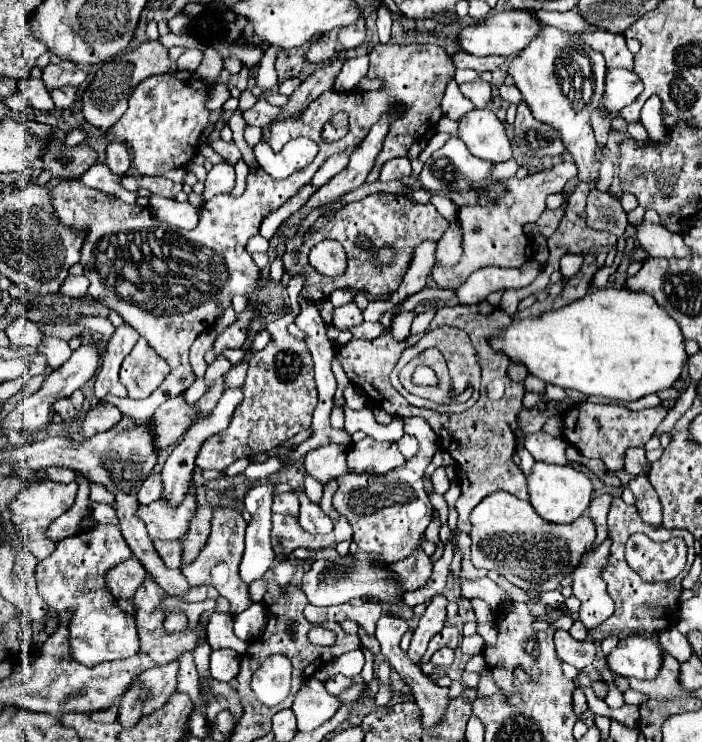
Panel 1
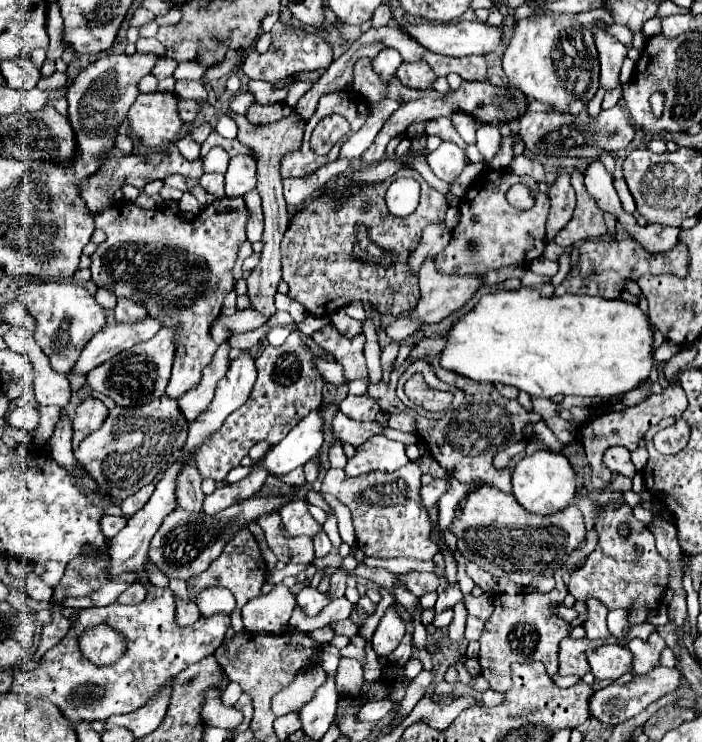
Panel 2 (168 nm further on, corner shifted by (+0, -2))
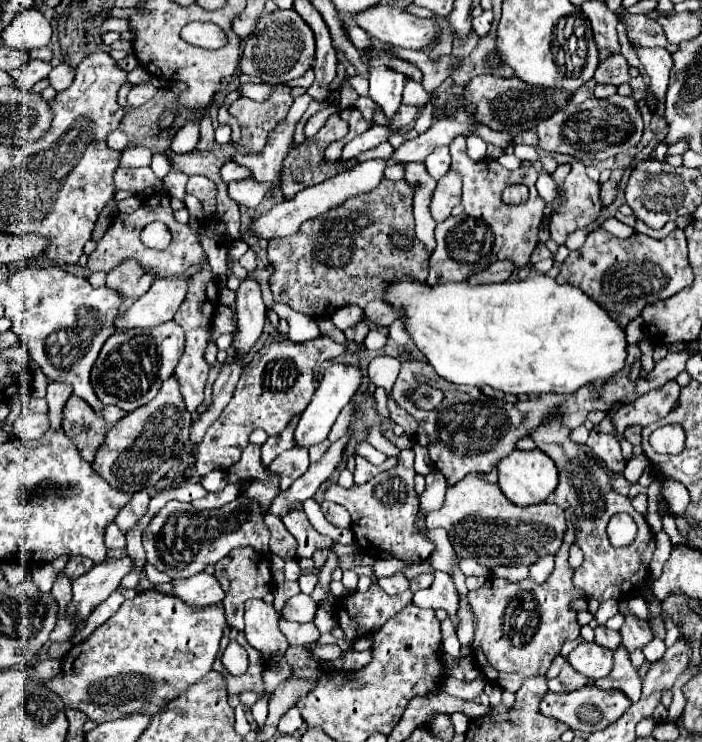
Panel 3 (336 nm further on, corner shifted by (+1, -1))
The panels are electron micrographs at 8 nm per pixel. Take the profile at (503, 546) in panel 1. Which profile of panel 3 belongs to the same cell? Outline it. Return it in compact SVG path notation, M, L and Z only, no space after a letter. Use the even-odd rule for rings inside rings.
M467 475L465 479L461 479L459 483L451 485L447 489L445 505L439 511L433 511L433 513L429 513L429 517L425 517L425 527L427 529L435 529L435 527L447 529L449 541L451 541L453 549L457 549L459 557L473 557L477 563L485 565L487 569L493 569L499 565L503 565L503 567L527 565L529 567L545 555L557 555L557 551L563 545L567 521L565 521L563 509L553 505L553 503L517 507L517 505L507 501L507 497L501 493L499 485L487 483L485 479L481 479L477 475Z

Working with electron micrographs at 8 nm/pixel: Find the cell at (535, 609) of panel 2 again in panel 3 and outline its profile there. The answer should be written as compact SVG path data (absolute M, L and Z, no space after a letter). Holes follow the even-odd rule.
M567 547L559 549L555 569L543 585L535 585L529 577L519 583L489 577L483 587L469 591L469 603L479 621L471 651L479 671L493 685L505 691L517 691L517 681L531 675L545 675L553 659L559 657L563 643L579 637L581 627L569 603L583 595L571 583L573 571L567 565L567 555Z

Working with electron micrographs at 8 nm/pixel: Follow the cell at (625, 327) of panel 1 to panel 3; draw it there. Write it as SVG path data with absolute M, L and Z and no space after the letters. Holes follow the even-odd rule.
M533 275L523 281L513 279L495 285L439 283L435 287L403 277L387 289L387 301L393 307L403 309L401 317L407 321L407 331L437 375L457 385L489 385L513 395L575 393L593 381L607 381L625 369L625 329L581 289L573 285L557 285L547 275Z

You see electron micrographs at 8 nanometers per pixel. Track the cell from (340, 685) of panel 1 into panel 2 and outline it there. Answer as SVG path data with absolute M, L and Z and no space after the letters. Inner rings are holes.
M340 660L336 674L336 688L340 696L358 696L362 690L362 664L358 660Z

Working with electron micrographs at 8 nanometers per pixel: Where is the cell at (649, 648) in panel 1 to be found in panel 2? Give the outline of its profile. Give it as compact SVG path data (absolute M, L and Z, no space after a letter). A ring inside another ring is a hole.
M604 644L596 650L588 650L586 660L590 664L590 672L598 680L606 680L606 678L616 680L632 666L630 650L620 644Z

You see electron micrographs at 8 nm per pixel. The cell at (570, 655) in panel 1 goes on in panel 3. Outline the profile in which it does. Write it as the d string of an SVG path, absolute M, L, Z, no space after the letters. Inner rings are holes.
M565 663L565 665L563 665L563 669L561 669L561 673L559 673L559 679L565 683L567 691L581 689L581 687L585 687L585 685L587 685L587 681L589 681L585 675L577 673L569 663Z

